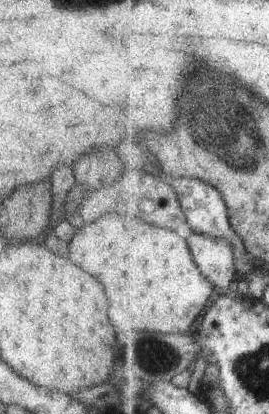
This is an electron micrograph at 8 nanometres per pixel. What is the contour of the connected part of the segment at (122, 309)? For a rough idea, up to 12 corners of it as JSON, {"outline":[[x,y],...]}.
{"outline":[[102,214],[68,243],[117,331],[188,333],[213,293],[187,239]]}

